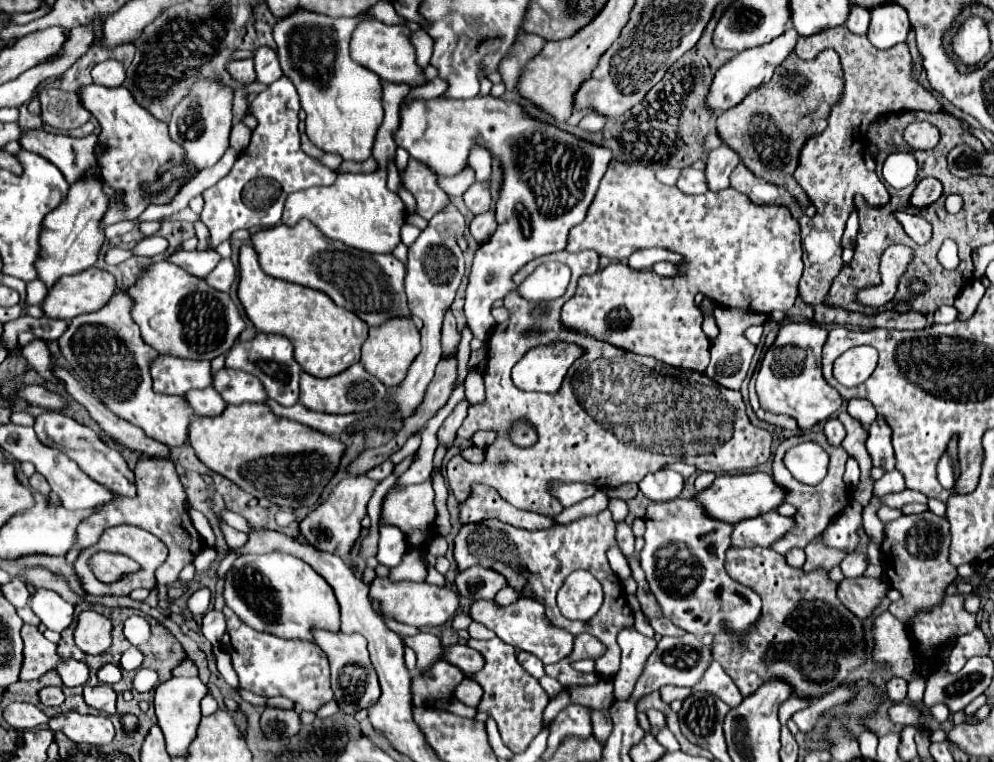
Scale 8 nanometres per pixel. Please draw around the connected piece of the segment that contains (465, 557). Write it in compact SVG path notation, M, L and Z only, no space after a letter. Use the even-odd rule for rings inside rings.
M603 509L597 515L579 517L577 521L571 521L567 525L553 525L549 529L541 531L527 531L519 527L511 527L507 523L501 523L499 519L485 519L479 523L463 525L455 537L455 561L459 571L465 571L469 567L485 567L493 569L495 573L503 575L507 585L513 587L523 599L541 599L545 605L545 613L549 621L557 627L567 627L573 635L579 633L591 633L599 641L607 645L607 653L595 661L595 671L601 677L613 677L619 671L619 645L617 645L617 633L633 623L633 611L627 603L627 595L623 591L623 583L613 573L607 561L607 549L615 545L615 521L611 519L611 511ZM577 569L589 571L605 591L605 601L601 609L591 617L589 621L571 621L561 615L555 597L561 589L567 575L571 575Z

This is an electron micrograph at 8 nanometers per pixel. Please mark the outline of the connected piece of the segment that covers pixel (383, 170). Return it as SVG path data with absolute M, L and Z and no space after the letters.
M381 81L381 103L385 109L385 119L379 127L379 135L375 139L373 157L377 161L377 171L373 173L343 173L337 175L335 183L329 187L311 187L303 191L295 191L287 197L283 223L295 227L301 219L309 219L315 223L327 237L347 243L347 247L355 247L367 253L391 253L395 245L401 241L399 231L405 223L405 205L403 201L387 189L387 165L395 159L397 143L393 133L399 127L399 105L409 93L409 85L405 83L389 83Z

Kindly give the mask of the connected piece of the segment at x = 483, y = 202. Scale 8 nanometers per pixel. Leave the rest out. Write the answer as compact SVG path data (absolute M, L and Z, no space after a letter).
M475 183L467 193L463 193L463 201L467 205L467 209L473 215L485 213L489 211L489 203L491 203L491 195L489 195L489 185L485 183Z

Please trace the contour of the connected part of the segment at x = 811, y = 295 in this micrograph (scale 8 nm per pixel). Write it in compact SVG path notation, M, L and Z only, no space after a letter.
M833 27L831 31L821 31L819 35L811 37L799 37L795 47L795 53L802 60L811 60L821 53L823 49L835 49L841 57L843 73L845 73L845 87L839 101L833 105L831 115L828 118L828 126L817 137L811 137L799 157L799 167L795 171L797 183L807 191L811 203L817 207L817 213L813 217L807 217L803 209L799 207L797 199L779 185L767 183L765 179L755 177L751 171L743 167L743 163L731 173L731 187L745 193L753 203L759 205L785 205L791 209L795 219L801 223L801 238L805 261L805 271L799 281L799 299L813 307L815 323L837 323L837 325L853 325L853 327L885 327L885 329L923 329L927 325L927 317L923 313L909 313L909 315L895 315L893 311L879 311L875 315L863 315L863 313L851 313L843 307L831 307L825 303L825 295L829 293L833 279L843 269L841 259L841 235L845 229L845 221L849 219L853 205L853 195L863 193L865 201L871 205L887 205L889 191L881 183L881 179L867 171L865 161L859 159L859 151L851 151L853 143L859 141L861 145L867 145L867 131L871 123L875 123L879 117L899 113L899 111L927 111L937 113L943 109L941 101L933 97L917 79L913 79L913 61L909 47L901 43L899 47L893 47L891 51L879 51L875 49L867 37L851 35L847 27Z

